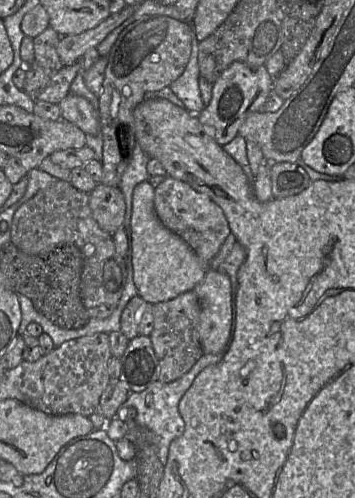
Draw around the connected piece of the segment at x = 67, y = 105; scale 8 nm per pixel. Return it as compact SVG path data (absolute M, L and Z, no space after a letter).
M69 93L58 104L62 120L72 123L85 134L99 133L98 114L90 101Z

